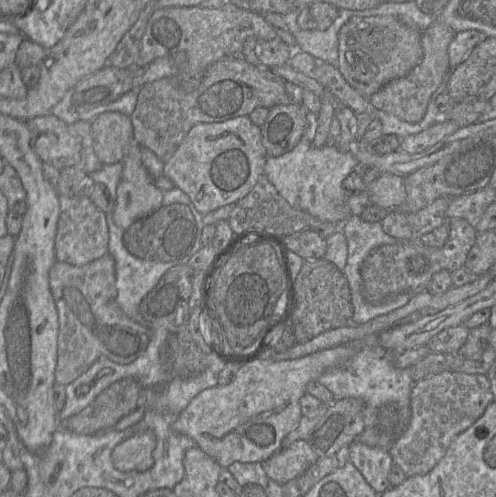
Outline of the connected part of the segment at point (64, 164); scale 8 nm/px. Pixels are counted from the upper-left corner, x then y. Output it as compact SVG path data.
M45 115L27 122L31 147L43 163L58 170L80 166L82 147L71 126L54 115Z

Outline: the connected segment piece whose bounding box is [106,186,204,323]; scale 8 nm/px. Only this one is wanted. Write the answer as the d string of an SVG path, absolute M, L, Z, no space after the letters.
M174 186L171 190L162 191L163 192L163 205L170 205L174 203L181 203L187 205L196 222L197 225L197 234L195 242L191 251L181 260L172 261L172 262L157 262L140 259L133 256L126 249L123 242L124 230L115 225L111 213L106 214L106 221L109 230L109 243L108 243L108 253L113 257L115 261L115 275L116 275L116 288L117 288L117 297L116 302L118 306L135 318L135 322L143 323L143 319L139 312L139 306L141 301L150 293L154 287L158 284L163 275L172 267L176 265L188 264L191 257L196 254L202 248L201 234L204 228L204 216L195 208L190 198L186 193L181 189Z

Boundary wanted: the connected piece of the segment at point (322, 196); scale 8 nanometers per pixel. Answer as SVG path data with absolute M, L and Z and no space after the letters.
M302 138L291 151L277 157L269 156L263 173L293 208L305 211L319 221L342 224L350 216L343 181L357 164L350 151L342 152L336 145L329 144L315 147Z

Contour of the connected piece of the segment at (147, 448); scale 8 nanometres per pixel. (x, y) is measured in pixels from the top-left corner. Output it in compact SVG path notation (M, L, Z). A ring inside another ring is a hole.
M152 431L139 432L112 451L113 466L120 472L144 472L152 468L156 438Z

